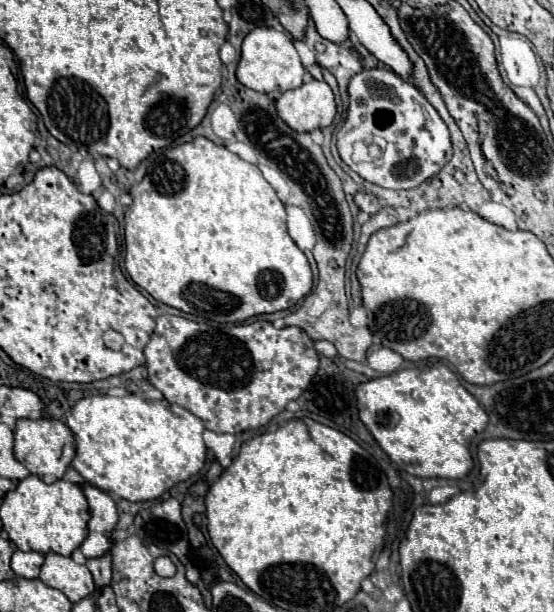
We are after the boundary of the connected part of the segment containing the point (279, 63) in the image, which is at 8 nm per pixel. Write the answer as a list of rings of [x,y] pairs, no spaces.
[[[255,28],[251,30],[245,40],[243,40],[243,50],[241,50],[241,60],[237,66],[237,80],[255,90],[255,92],[285,92],[291,88],[297,88],[303,84],[303,74],[305,68],[299,60],[299,54],[293,46],[293,38],[289,34],[269,30],[269,28]]]

